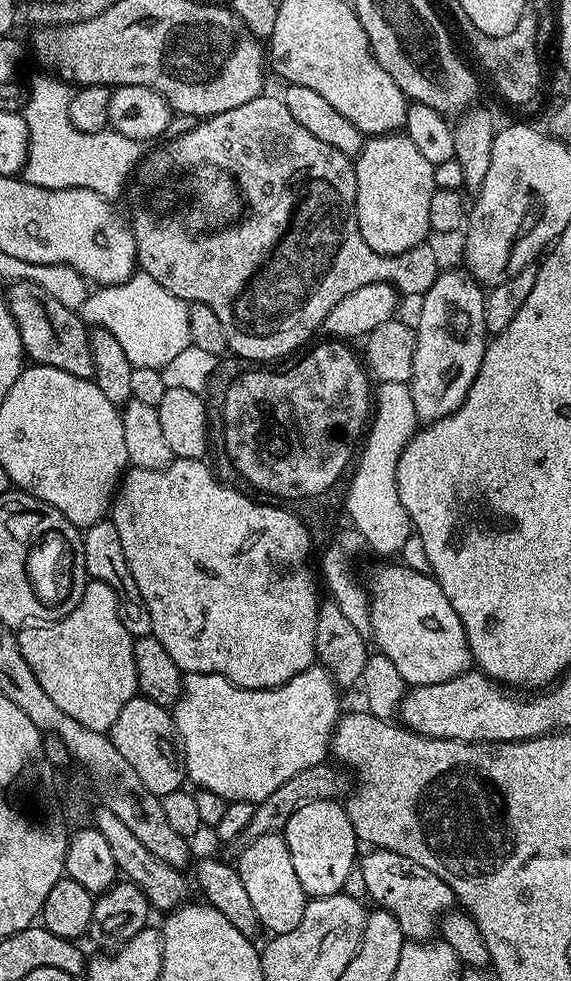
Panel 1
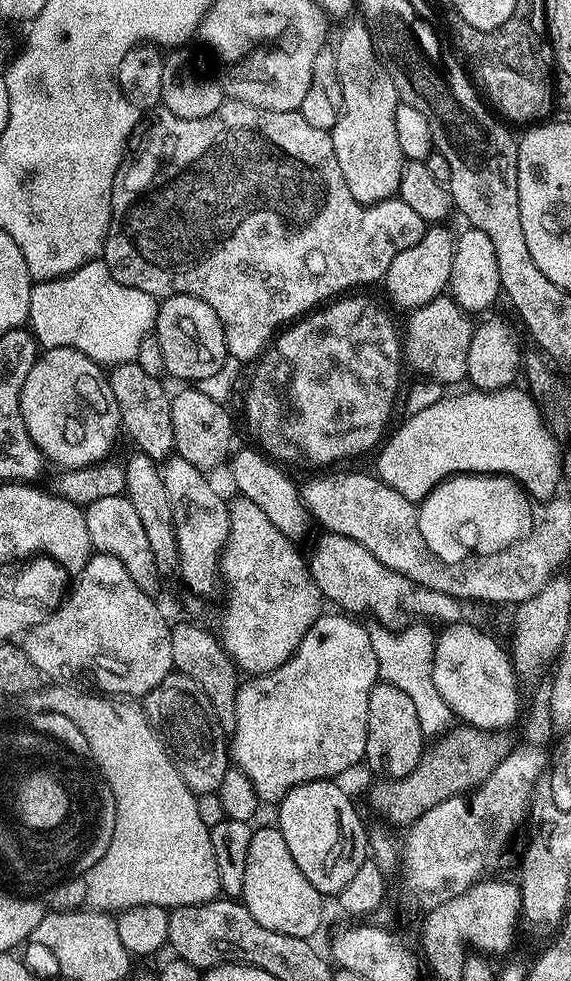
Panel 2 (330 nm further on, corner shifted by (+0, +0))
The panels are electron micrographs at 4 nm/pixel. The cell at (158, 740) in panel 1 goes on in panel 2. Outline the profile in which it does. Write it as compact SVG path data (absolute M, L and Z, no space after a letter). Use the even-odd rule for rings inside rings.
M173 670L165 680L158 682L158 686L154 686L154 690L150 690L147 696L143 697L142 707L157 736L164 741L164 746L172 757L172 763L176 765L178 774L182 774L190 791L197 794L219 792L222 778L226 778L226 770L230 766L230 736L222 722L218 722L218 714L206 690L202 690L202 686L194 682L194 678Z

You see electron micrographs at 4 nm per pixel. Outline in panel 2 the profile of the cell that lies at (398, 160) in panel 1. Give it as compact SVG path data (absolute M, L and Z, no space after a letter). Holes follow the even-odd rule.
M349 19L344 29L340 32L340 37L337 38L336 44L334 40L334 51L336 61L338 62L338 82L342 86L342 106L340 107L340 117L335 126L331 128L332 141L334 142L334 154L338 157L338 166L342 170L342 178L346 178L346 186L350 186L350 194L354 194L354 198L360 204L377 204L383 200L393 199L400 191L400 179L402 178L402 170L404 169L404 155L402 150L398 150L398 133L394 127L394 110L402 102L398 90L394 86L394 82L390 78L390 74L384 69L380 62L379 56L376 55L376 47L372 41L372 32L368 29L367 23L363 19Z

